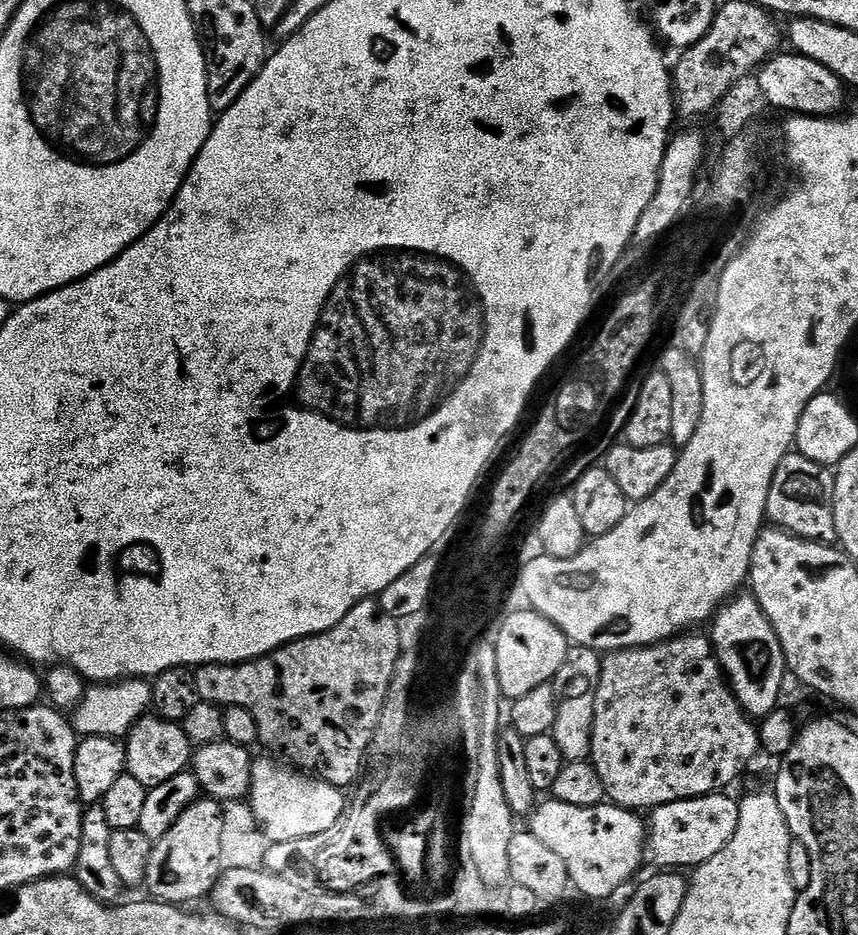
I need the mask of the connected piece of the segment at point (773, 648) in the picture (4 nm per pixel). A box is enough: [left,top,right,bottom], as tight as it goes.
[711,596,789,718]

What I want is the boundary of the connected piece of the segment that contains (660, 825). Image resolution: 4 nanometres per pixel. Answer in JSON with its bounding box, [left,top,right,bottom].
[646,794,739,870]

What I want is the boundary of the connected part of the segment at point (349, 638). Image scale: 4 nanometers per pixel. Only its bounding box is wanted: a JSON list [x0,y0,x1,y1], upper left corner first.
[194,599,399,790]

